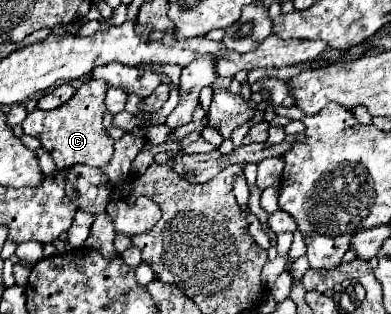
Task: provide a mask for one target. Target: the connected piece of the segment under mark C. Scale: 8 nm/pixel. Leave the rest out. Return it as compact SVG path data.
M89 80L63 106L49 112L39 108L29 112L21 124L23 132L35 136L41 142L41 148L45 148L53 156L57 168L69 168L77 162L87 166L105 166L113 156L113 144L115 144L115 140L107 136L107 130L103 126L105 94L107 94L107 82Z

